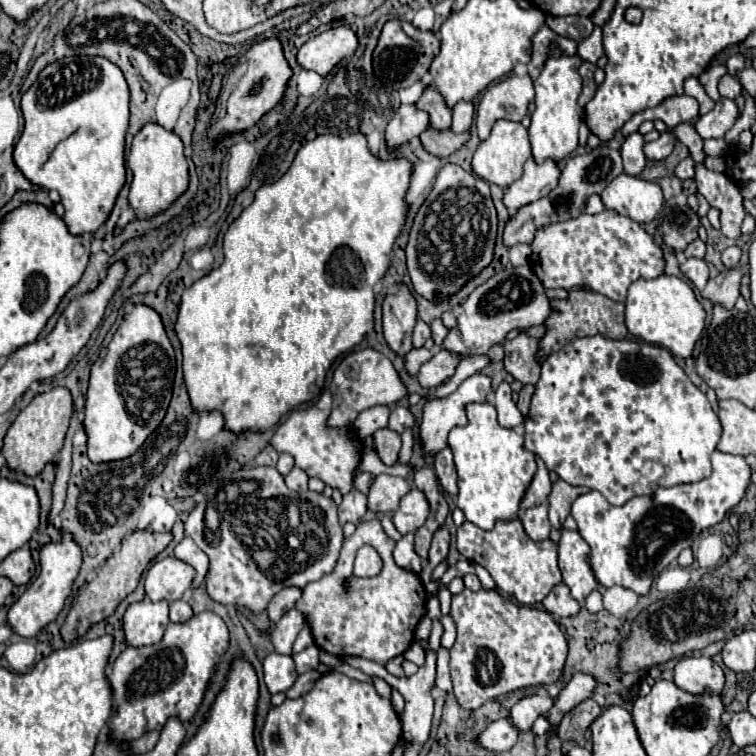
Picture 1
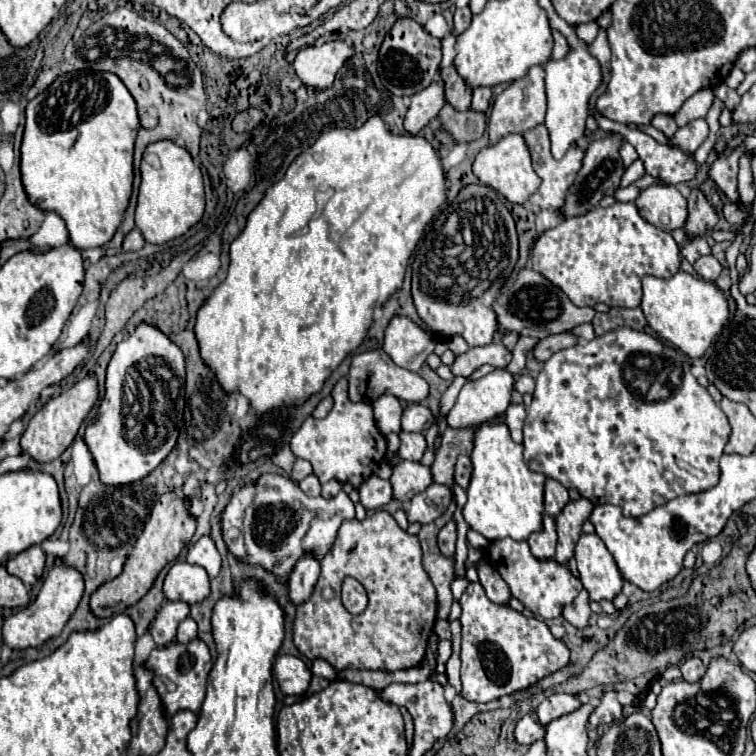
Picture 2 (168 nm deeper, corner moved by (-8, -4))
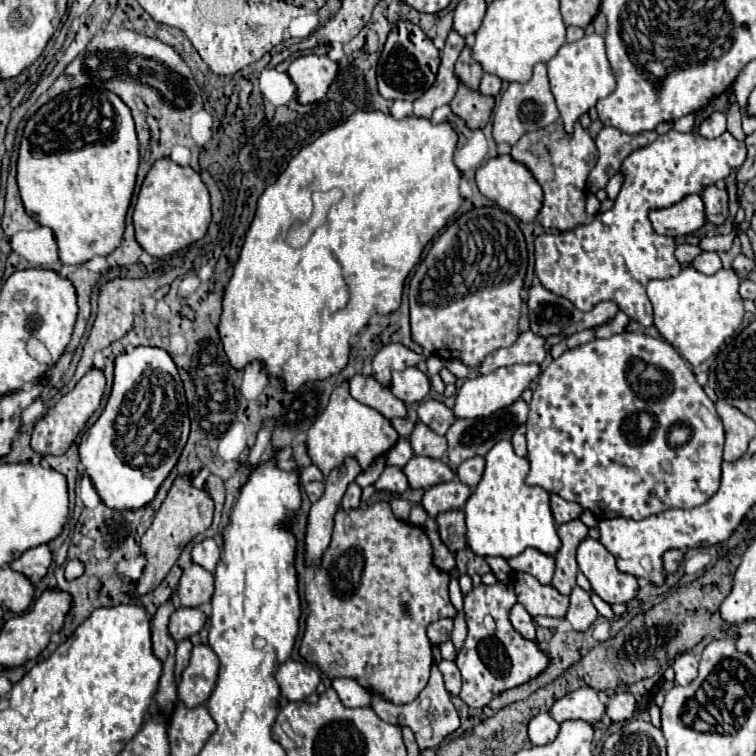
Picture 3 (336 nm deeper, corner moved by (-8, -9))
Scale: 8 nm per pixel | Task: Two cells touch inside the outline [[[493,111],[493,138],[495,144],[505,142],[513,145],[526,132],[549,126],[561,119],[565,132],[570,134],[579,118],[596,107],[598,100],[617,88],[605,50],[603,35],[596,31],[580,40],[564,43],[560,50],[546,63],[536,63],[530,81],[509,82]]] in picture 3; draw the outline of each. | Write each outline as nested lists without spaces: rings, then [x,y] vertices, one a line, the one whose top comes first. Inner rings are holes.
[[[596,31],[584,35],[580,40],[564,43],[556,55],[545,64],[552,95],[556,99],[560,119],[568,134],[573,131],[574,125],[583,114],[596,107],[598,100],[612,94],[617,88],[616,78],[607,58],[605,40],[603,35]]]
[[[536,63],[533,68],[533,76],[530,81],[509,82],[506,92],[501,95],[493,111],[493,138],[495,144],[505,142],[507,145],[513,145],[518,142],[526,132],[538,130],[544,126],[549,126],[560,119],[559,110],[556,105],[556,99],[552,95],[552,89],[549,84],[547,67],[545,63]]]

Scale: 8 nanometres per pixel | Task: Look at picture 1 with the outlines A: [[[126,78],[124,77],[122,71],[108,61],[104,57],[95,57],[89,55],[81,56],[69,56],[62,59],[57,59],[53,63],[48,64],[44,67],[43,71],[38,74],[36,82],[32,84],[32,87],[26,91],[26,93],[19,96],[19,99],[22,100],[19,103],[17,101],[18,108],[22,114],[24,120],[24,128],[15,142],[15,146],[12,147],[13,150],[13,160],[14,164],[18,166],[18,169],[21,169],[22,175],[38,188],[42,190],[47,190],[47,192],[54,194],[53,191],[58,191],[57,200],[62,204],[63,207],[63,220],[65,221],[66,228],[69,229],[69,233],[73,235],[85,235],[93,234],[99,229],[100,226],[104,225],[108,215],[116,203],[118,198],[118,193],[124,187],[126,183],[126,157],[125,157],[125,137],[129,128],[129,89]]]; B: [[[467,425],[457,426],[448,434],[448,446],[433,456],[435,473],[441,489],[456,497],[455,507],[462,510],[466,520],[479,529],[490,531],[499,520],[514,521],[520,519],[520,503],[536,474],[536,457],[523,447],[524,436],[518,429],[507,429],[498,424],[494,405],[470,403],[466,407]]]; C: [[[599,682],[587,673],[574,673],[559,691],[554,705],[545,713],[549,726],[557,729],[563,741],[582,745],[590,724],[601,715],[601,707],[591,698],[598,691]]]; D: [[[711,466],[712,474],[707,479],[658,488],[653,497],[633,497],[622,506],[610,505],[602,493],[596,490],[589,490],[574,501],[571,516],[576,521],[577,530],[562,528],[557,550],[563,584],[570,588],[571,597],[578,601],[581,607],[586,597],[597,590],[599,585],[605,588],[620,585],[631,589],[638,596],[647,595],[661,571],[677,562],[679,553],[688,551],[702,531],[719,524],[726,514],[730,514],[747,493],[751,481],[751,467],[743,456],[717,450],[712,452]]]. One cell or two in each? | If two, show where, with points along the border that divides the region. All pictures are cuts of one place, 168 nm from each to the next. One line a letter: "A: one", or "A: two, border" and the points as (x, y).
A: one
B: two, border (448, 445), (457, 476), (458, 491), (456, 497)
C: two, border (590, 698), (582, 700), (572, 708), (561, 719), (557, 728)
D: two, border (577, 529), (579, 535), (589, 546), (590, 568), (599, 584)

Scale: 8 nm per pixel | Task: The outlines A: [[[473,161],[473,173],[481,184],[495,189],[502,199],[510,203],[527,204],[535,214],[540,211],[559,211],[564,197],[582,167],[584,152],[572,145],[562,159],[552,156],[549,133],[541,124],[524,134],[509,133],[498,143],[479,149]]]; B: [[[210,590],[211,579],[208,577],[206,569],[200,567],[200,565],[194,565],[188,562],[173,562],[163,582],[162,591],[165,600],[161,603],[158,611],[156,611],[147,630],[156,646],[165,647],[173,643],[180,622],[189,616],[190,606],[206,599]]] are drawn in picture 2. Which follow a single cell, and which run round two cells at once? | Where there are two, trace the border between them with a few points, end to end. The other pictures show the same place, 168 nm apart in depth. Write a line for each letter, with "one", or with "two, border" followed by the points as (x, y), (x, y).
A: two, border (523, 134), (522, 136), (530, 153), (533, 171), (539, 180), (537, 187), (526, 202)
B: two, border (165, 600), (183, 600), (189, 606)

